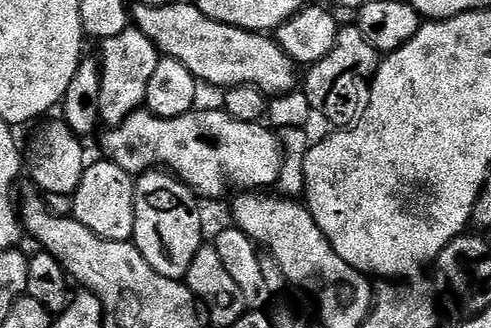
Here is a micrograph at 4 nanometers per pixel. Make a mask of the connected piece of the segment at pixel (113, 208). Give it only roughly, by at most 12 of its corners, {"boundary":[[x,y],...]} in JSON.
{"boundary":[[109,158],[85,169],[73,217],[129,241],[135,177]]}

